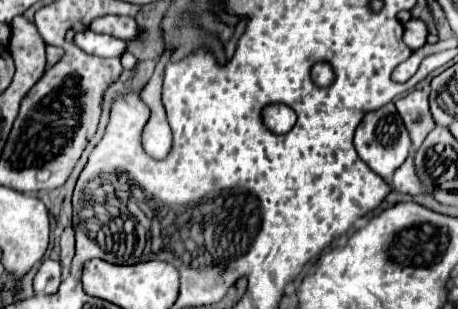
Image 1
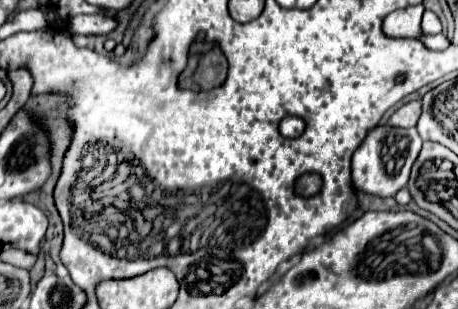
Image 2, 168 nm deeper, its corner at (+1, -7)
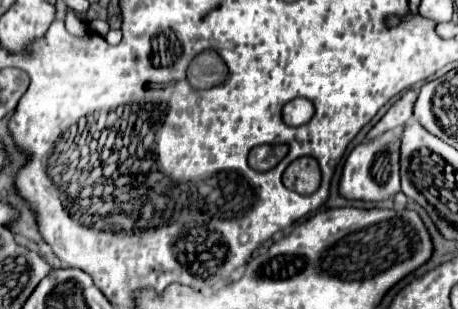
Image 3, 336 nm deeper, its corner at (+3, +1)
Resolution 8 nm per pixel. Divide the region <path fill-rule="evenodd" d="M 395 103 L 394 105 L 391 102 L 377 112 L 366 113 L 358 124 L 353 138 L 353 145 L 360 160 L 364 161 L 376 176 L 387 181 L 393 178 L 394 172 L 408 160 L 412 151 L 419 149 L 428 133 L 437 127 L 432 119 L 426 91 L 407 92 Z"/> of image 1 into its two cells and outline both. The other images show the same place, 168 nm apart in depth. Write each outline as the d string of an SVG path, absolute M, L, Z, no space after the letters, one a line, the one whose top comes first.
M426 91L407 92L395 103L403 125L407 127L412 138L413 151L416 151L428 133L437 127L429 109L428 93Z
M393 102L381 107L377 112L366 113L355 131L353 145L360 160L364 161L364 164L368 165L368 168L372 169L376 176L387 181L393 178L394 172L408 160L408 156L411 156L413 151L410 133L403 125Z

